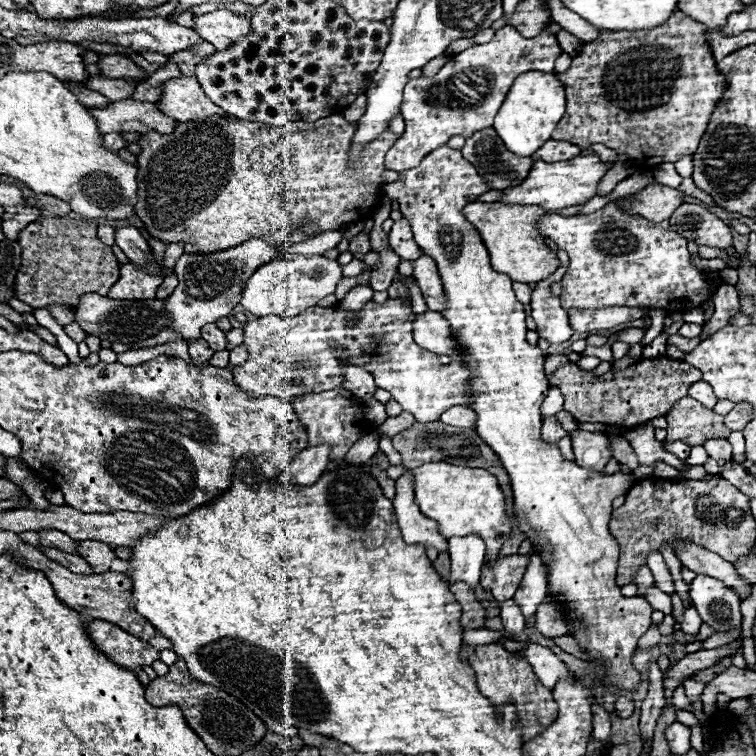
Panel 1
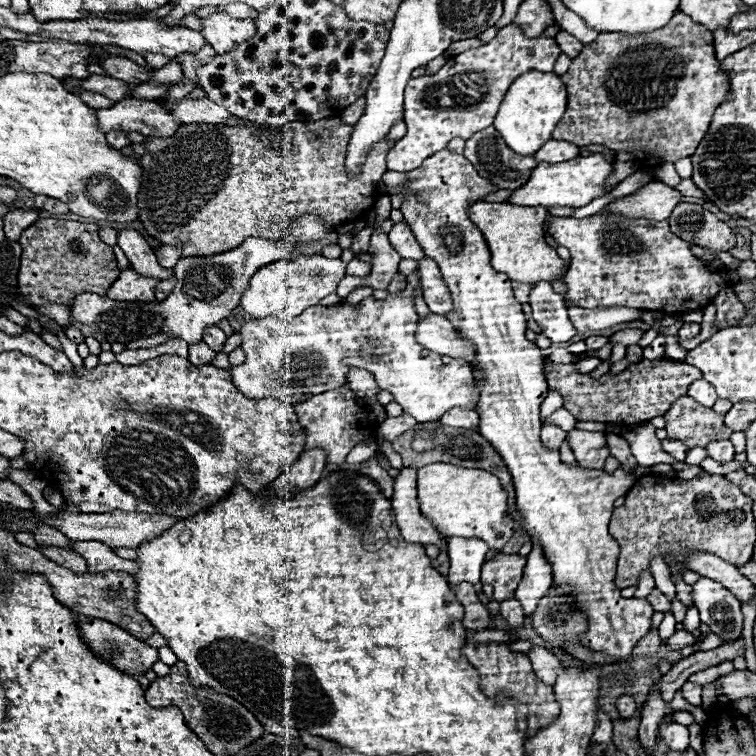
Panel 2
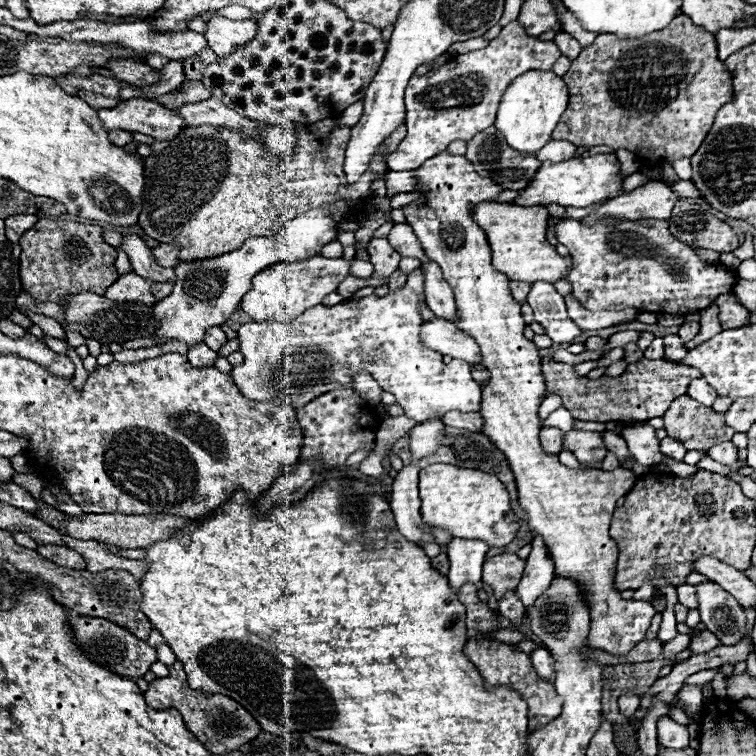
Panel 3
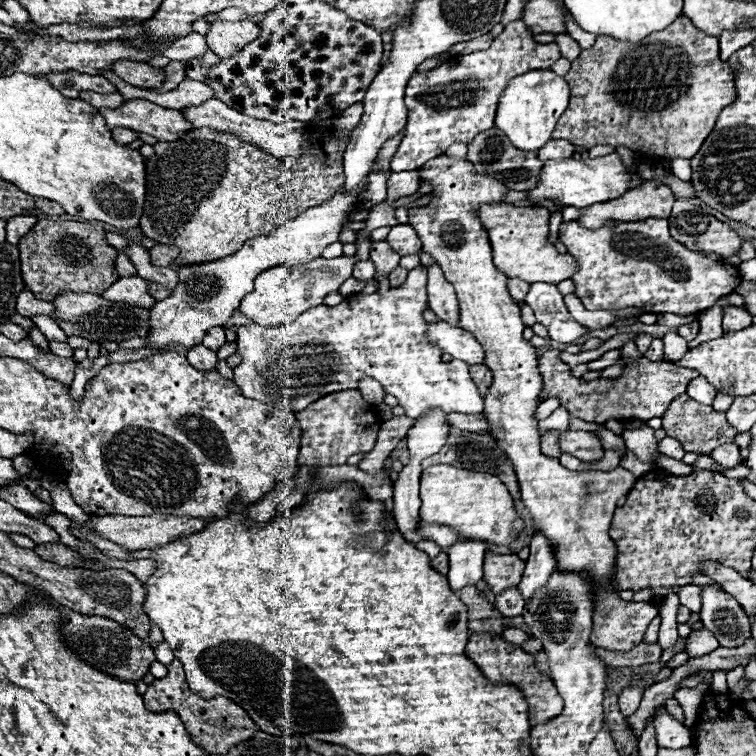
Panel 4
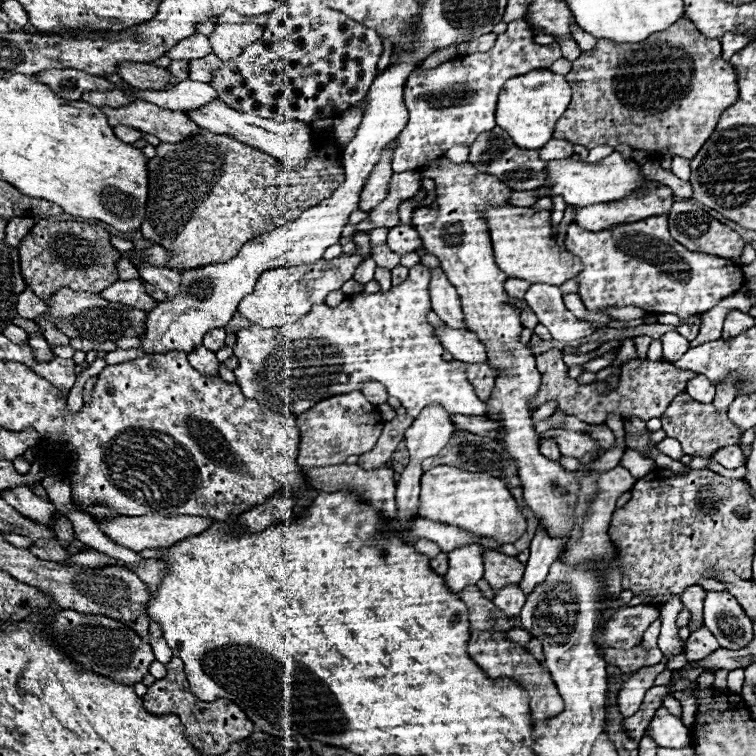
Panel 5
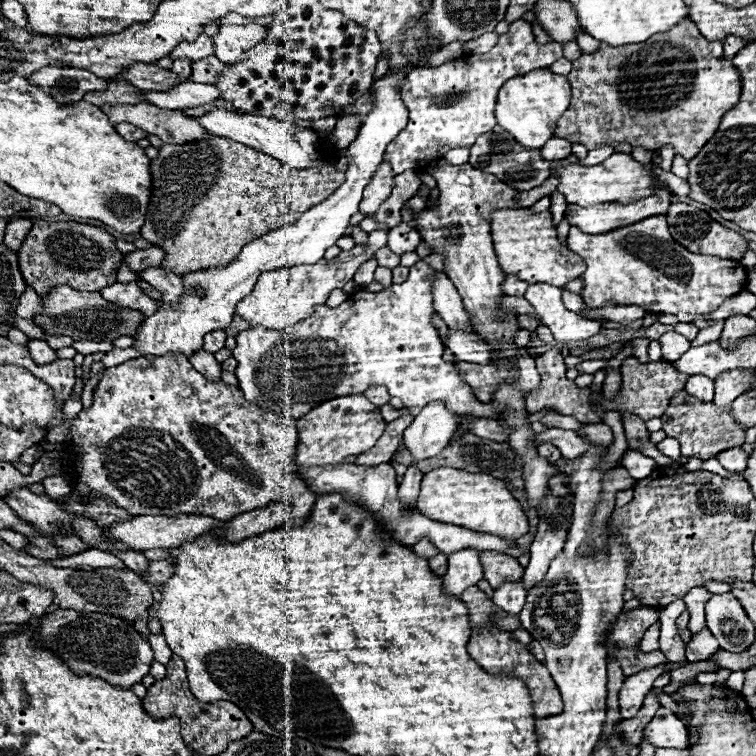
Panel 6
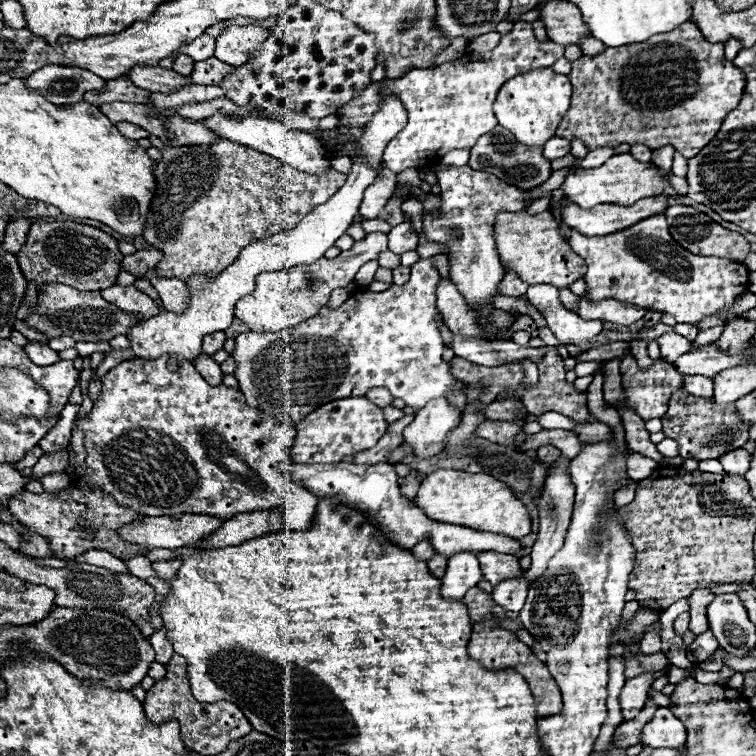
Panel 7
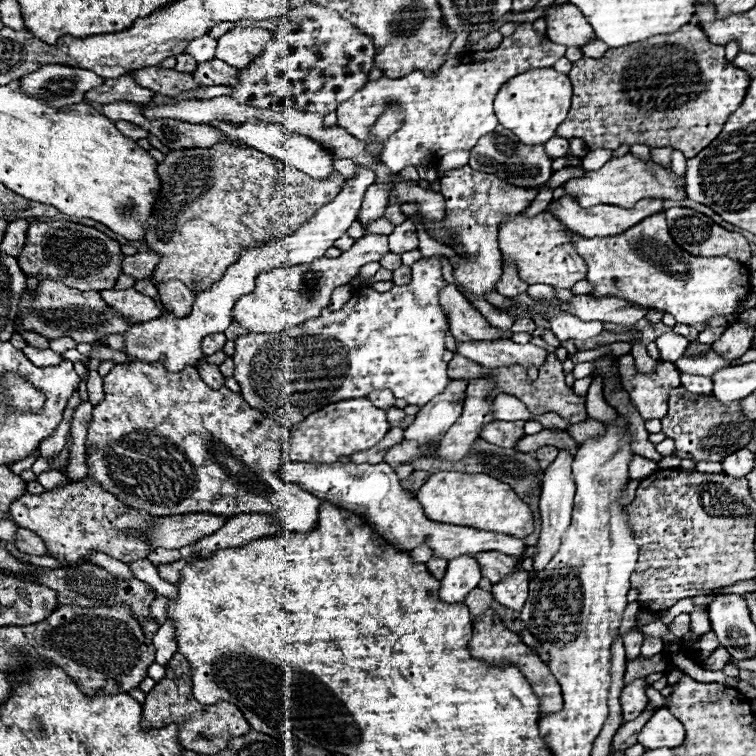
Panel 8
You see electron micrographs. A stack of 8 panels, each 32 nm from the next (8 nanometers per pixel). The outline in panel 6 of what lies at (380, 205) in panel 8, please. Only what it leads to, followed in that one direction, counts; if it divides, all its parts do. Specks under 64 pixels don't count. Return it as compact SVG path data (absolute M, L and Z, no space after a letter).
M382 160L374 172L370 184L362 192L360 212L366 216L372 216L378 210L378 206L390 196L392 184L394 184L394 172L392 172L392 168L388 168L388 162Z

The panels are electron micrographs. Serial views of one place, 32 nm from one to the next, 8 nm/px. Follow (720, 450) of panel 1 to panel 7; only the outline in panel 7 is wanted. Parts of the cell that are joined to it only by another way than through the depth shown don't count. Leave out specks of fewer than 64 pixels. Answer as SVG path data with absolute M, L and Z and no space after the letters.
M744 448L730 450L724 456L720 456L720 464L724 466L724 470L728 474L744 476L748 472L748 466L750 466L750 452L746 452Z

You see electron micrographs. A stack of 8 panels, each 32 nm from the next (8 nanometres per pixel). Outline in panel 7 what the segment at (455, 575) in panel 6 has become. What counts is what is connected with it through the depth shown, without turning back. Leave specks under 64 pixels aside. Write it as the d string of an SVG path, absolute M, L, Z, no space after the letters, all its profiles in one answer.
M460 552L448 560L446 574L442 578L442 596L450 600L462 600L466 590L482 580L482 570L474 552Z

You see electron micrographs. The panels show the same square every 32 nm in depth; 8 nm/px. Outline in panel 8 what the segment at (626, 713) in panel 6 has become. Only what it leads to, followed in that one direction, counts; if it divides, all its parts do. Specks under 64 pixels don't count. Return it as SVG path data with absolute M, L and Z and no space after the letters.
M638 678L638 680L630 682L628 686L624 686L620 704L622 704L622 716L626 722L638 718L640 712L644 710L644 706L648 704L648 696L646 696L648 686L650 686L648 678Z

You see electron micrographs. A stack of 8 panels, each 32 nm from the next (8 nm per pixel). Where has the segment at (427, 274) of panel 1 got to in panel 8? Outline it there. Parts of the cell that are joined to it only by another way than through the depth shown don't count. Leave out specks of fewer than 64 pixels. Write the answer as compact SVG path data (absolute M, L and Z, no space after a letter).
M444 284L444 288L440 290L440 306L446 312L448 326L454 338L490 342L502 338L502 330L490 326L454 284Z

